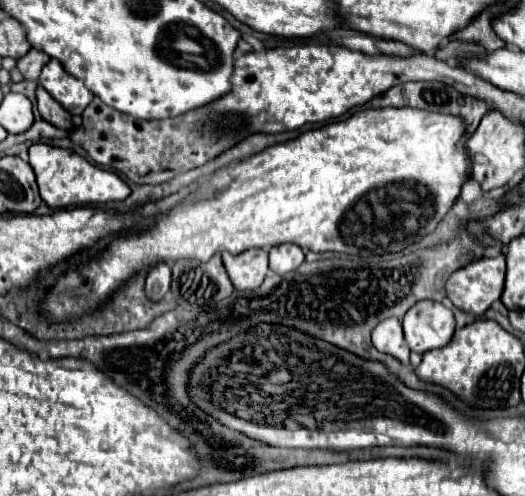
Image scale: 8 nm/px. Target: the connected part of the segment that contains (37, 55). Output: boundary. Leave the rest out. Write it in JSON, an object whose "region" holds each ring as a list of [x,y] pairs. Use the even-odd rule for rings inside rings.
{"region":[[[32,47],[24,57],[20,57],[20,59],[18,59],[18,65],[16,65],[16,67],[22,71],[24,79],[36,81],[36,79],[40,77],[42,67],[44,67],[48,61],[50,61],[50,57],[48,57],[42,49]]]}

